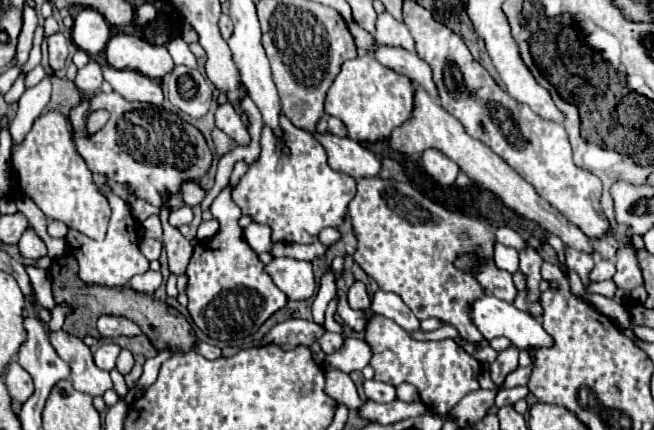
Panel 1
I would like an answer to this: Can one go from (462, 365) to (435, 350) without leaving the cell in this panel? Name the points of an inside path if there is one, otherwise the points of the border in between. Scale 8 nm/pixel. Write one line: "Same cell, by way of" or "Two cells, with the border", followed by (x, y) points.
Same cell, by way of (459, 360), (447, 348)

